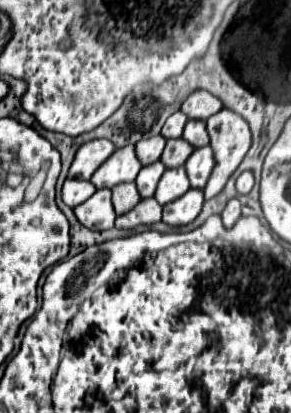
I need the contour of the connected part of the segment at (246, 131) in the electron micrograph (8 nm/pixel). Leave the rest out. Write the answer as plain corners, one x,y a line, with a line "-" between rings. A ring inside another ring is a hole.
222,108
218,114
210,116
206,120
206,128
210,134
210,146
214,150
216,166
204,188
204,196
206,200
212,200
222,192
228,178
246,156
250,148
250,128
242,116
228,108

